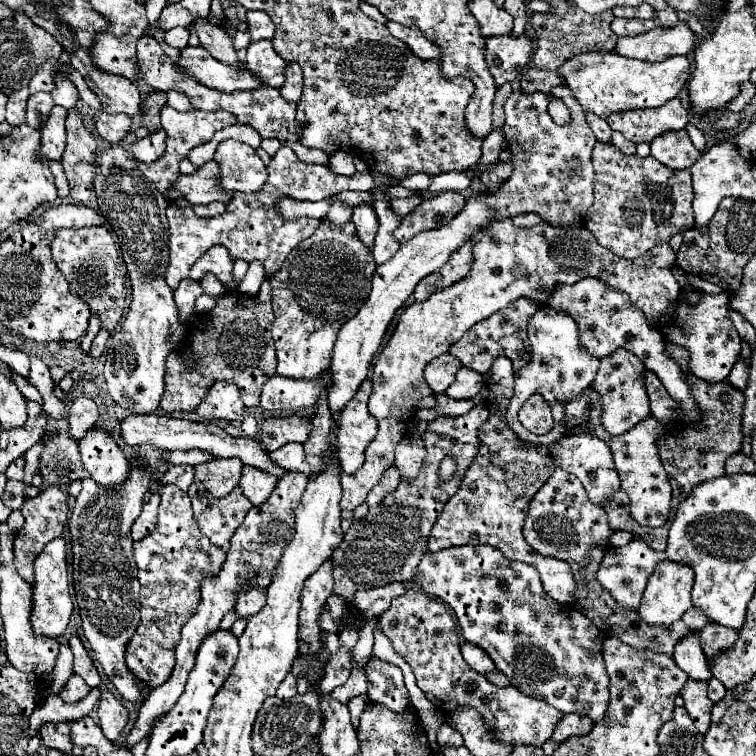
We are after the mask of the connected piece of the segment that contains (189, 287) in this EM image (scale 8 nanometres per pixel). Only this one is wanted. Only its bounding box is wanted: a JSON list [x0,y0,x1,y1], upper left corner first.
[174,280,202,322]

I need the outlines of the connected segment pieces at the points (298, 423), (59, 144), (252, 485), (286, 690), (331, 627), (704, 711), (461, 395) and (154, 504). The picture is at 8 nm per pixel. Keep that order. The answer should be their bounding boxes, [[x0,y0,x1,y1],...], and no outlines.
[[260,416,310,450],[40,106,68,160],[238,466,278,506],[276,674,296,700],[318,605,338,634],[682,680,714,734],[446,366,484,400],[132,492,160,540]]

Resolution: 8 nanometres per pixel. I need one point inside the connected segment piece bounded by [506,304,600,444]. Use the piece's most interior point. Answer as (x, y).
(559, 369)

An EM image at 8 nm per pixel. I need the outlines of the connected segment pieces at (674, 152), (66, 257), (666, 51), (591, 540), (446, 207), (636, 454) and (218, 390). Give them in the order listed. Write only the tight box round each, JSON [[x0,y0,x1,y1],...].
[[652,130,700,170],[52,226,128,332],[616,20,696,62],[524,470,692,656],[394,192,464,244],[610,416,672,526],[196,382,244,420]]

